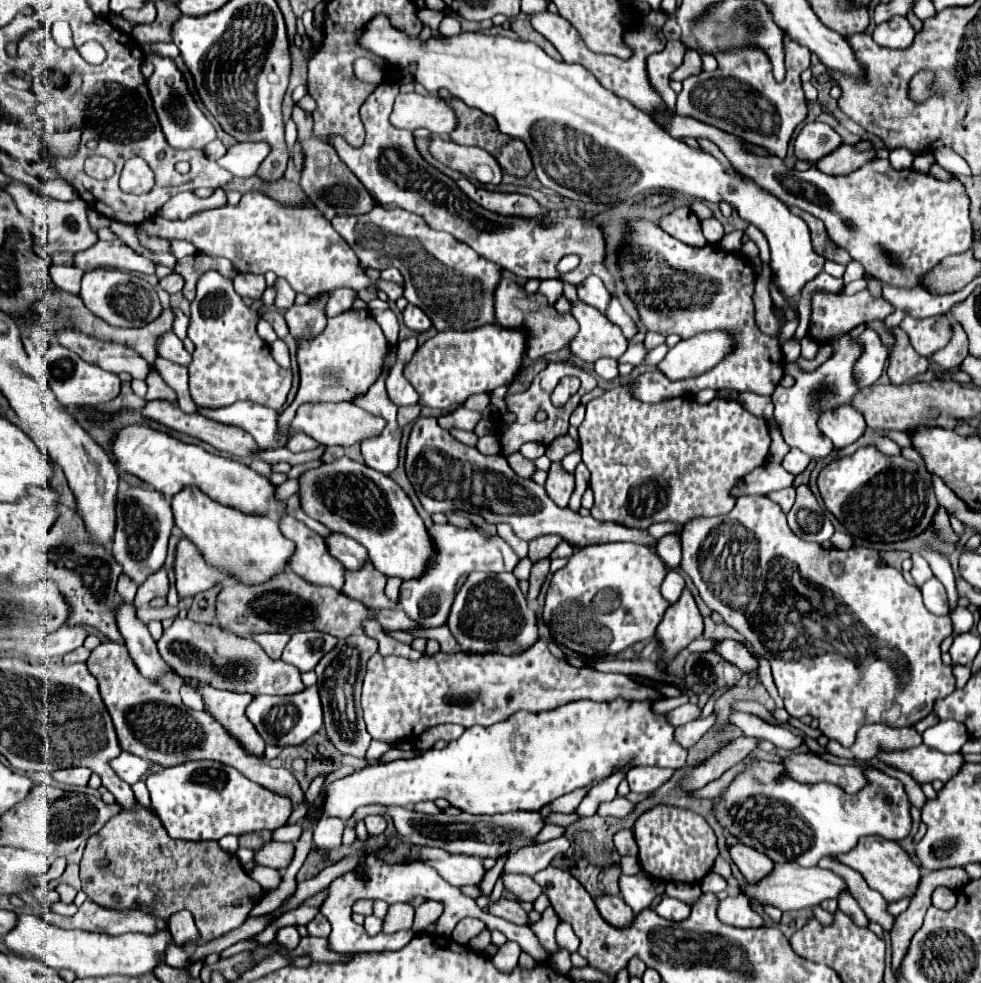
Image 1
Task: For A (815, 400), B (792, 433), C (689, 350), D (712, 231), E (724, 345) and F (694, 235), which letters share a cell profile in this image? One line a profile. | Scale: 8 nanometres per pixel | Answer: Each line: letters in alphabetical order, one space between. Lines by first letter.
A B
C E
D
F

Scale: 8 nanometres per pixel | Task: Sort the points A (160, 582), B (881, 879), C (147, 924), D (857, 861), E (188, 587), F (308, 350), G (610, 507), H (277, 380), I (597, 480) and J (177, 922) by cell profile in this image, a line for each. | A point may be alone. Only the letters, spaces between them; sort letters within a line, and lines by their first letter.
A
B D
C
E
F
G I
H
J

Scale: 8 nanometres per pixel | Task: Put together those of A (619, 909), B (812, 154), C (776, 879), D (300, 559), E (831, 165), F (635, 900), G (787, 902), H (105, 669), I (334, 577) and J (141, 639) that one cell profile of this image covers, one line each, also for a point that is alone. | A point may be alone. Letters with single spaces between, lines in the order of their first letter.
A
B
C G
D I
E
F
H
J

